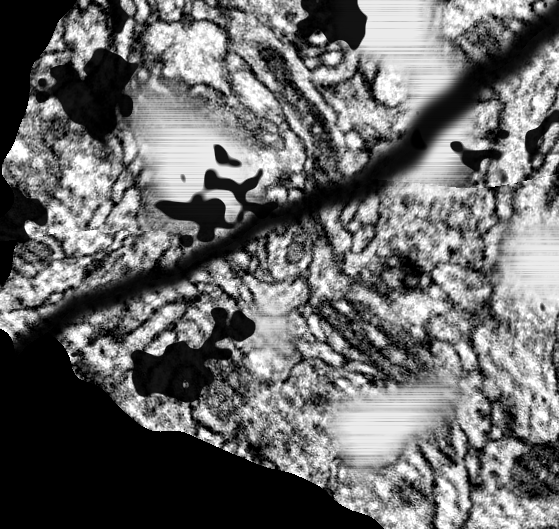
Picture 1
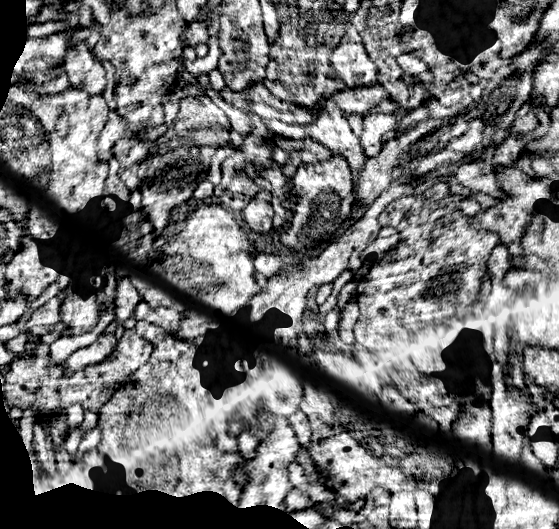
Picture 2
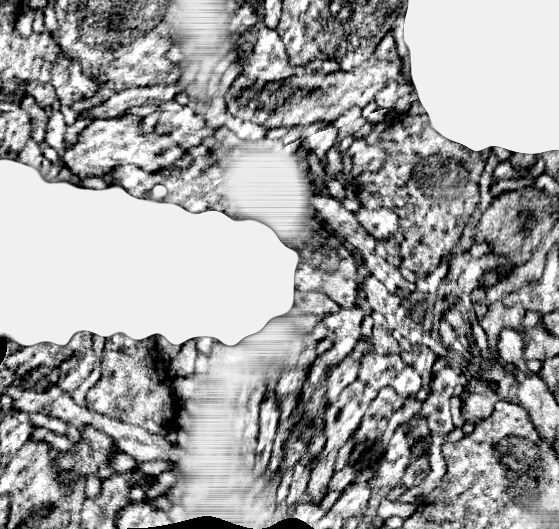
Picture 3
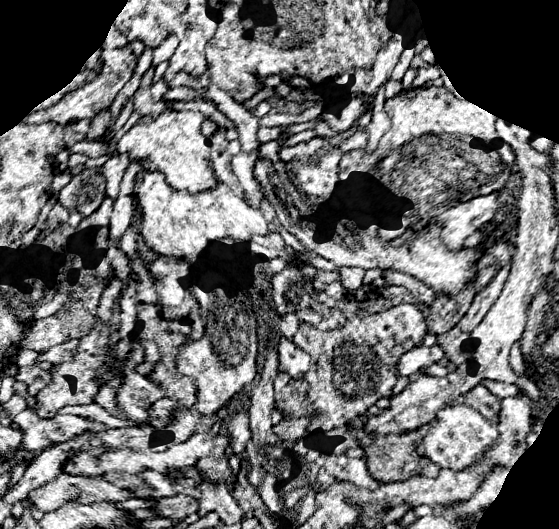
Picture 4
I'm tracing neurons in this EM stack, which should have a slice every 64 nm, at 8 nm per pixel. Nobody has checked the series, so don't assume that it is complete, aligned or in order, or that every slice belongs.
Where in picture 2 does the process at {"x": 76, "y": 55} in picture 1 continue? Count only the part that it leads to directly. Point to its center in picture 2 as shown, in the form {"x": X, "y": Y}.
{"x": 33, "y": 267}

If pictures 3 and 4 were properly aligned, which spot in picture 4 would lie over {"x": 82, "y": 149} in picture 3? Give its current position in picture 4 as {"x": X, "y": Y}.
{"x": 138, "y": 127}

